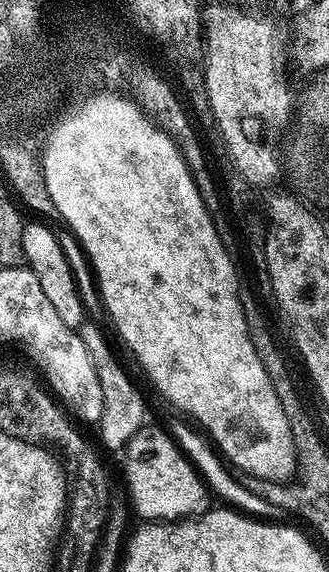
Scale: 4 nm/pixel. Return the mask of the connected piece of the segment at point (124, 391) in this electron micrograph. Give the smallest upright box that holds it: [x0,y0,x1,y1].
[77,322,148,449]

